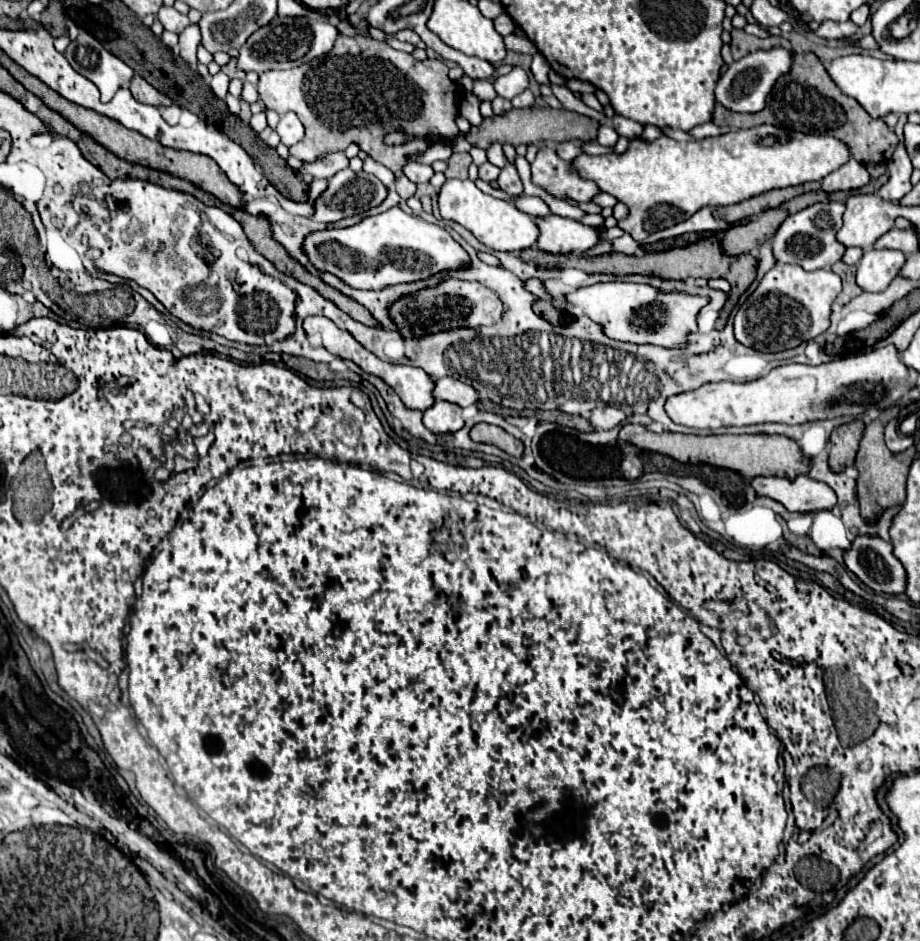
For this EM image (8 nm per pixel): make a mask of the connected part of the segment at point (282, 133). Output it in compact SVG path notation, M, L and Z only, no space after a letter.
M295 113L281 115L281 121L279 121L279 125L277 125L275 131L279 133L281 143L287 145L287 147L291 147L297 141L301 141L301 137L305 133L305 129L303 129L303 125L301 125L301 121L299 121L299 117Z

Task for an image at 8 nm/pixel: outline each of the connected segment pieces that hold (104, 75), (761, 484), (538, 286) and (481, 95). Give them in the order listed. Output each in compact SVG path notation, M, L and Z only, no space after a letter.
M81 33L79 39L67 47L65 57L77 73L97 85L103 103L111 101L123 81L131 81L133 77L133 69L115 55L111 55L89 33Z
M799 475L795 479L755 477L751 485L757 495L771 497L783 503L793 513L811 513L821 509L833 509L837 505L835 491L823 481L811 479L809 475Z
M529 279L524 281L525 288L538 298L551 300L552 297L546 292L542 283L538 279Z
M475 79L471 93L473 93L479 101L493 101L493 99L497 97L497 93L495 93L495 89L493 89L493 83L491 83L489 79Z

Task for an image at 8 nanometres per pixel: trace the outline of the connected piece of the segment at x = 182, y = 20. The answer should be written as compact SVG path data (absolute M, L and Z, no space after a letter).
M161 7L159 13L157 13L157 19L159 23L163 25L165 31L171 31L171 33L181 33L185 27L189 27L189 17L187 15L181 15L179 11L175 11L175 7Z

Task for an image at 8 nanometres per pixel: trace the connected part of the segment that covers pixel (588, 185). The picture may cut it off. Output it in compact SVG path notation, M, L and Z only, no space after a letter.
M539 143L539 155L531 163L531 179L543 191L557 199L573 199L577 203L589 203L601 193L597 183L583 179L571 161L557 155L555 145Z

